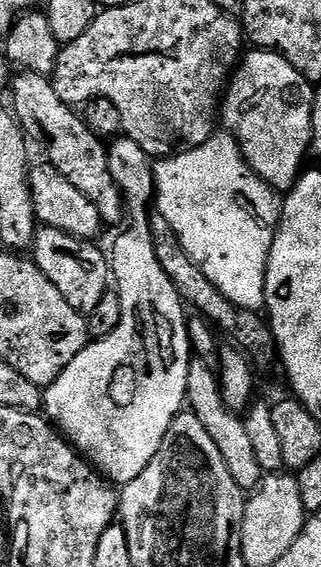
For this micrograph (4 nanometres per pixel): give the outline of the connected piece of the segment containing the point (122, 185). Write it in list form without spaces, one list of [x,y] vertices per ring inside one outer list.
[[[123,135],[117,136],[111,144],[107,146],[110,175],[114,175],[114,183],[118,183],[120,193],[124,196],[124,208],[127,216],[130,218],[126,227],[119,230],[119,232],[121,232],[120,238],[113,243],[112,253],[110,249],[110,277],[114,282],[114,292],[119,295],[120,302],[122,303],[122,319],[118,323],[118,327],[114,327],[114,331],[110,335],[93,340],[88,344],[74,359],[74,363],[70,363],[66,367],[66,371],[62,371],[62,375],[58,375],[56,382],[44,389],[43,412],[46,414],[47,420],[51,422],[109,482],[123,487],[129,485],[134,479],[138,479],[138,475],[142,475],[142,471],[148,466],[150,459],[154,459],[154,455],[158,455],[158,447],[162,447],[162,439],[166,435],[166,431],[170,431],[170,423],[174,423],[174,419],[185,408],[188,395],[186,391],[186,379],[188,378],[190,363],[194,360],[194,354],[192,351],[192,340],[188,338],[188,321],[186,320],[186,316],[184,317],[186,306],[184,302],[181,301],[178,291],[174,287],[174,283],[170,283],[170,275],[166,275],[166,271],[162,271],[162,263],[158,263],[155,241],[151,237],[151,229],[148,226],[148,220],[150,218],[148,205],[150,209],[156,195],[156,175],[154,172],[153,158],[149,157],[146,151],[142,151],[142,147],[138,147],[138,143],[134,143],[129,137]]]

